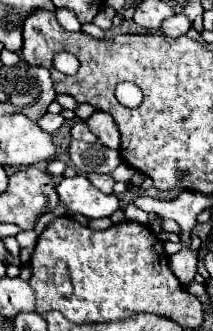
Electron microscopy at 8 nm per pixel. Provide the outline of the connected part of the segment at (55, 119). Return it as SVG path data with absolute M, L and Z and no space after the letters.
M46 114L46 116L42 116L42 120L38 120L38 126L42 128L42 130L46 130L46 132L56 132L62 124L64 124L66 120L64 120L64 116L62 114Z

